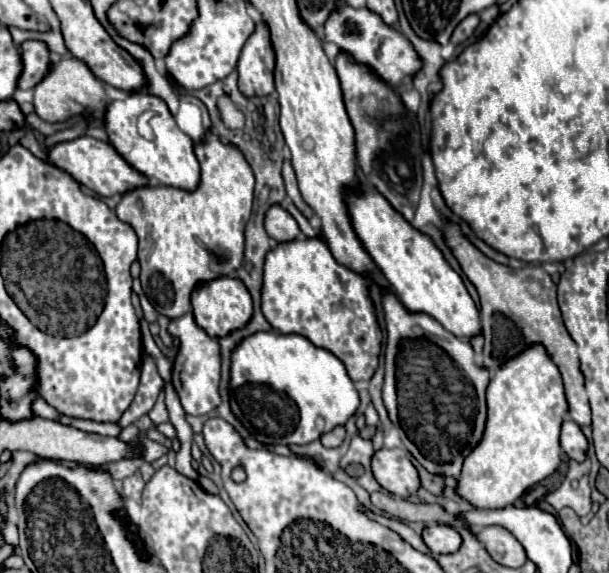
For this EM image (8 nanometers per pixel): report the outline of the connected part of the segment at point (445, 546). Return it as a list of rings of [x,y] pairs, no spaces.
[[[433,524],[425,528],[423,540],[433,554],[453,554],[461,548],[463,542],[459,532],[449,524]]]

